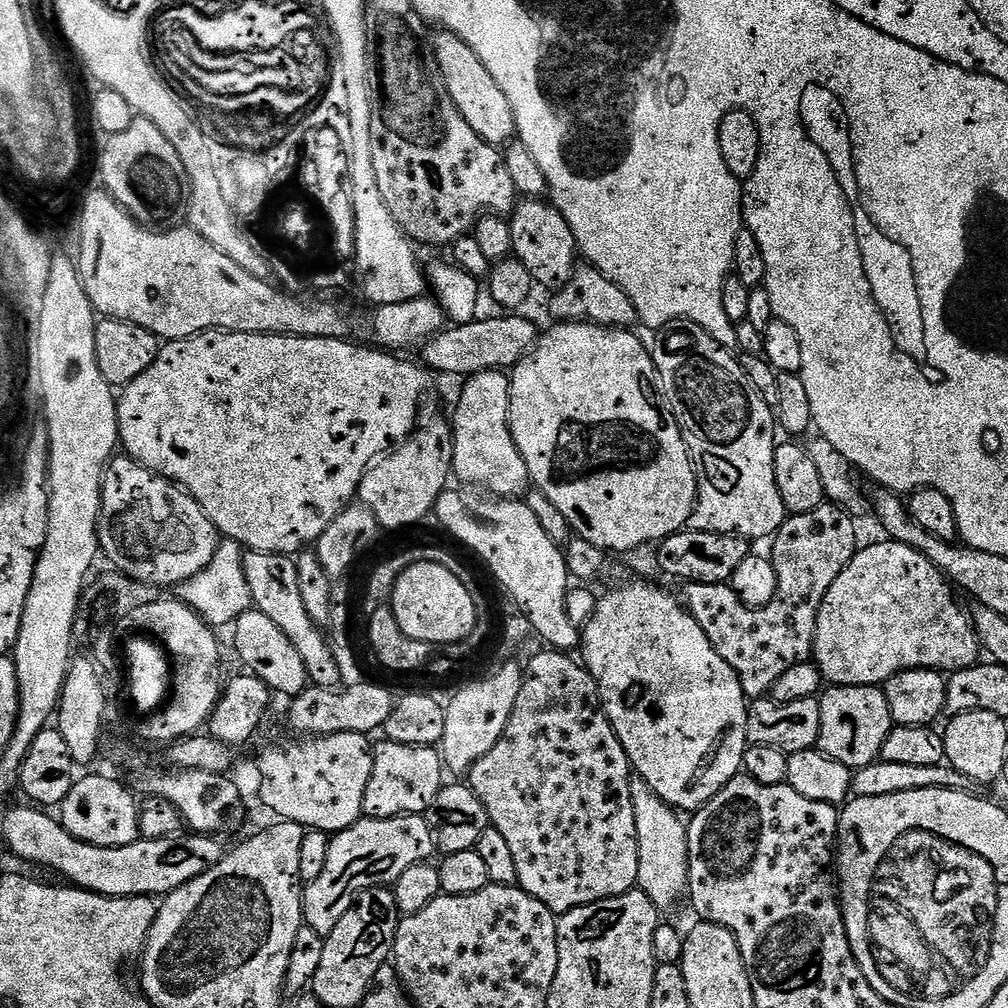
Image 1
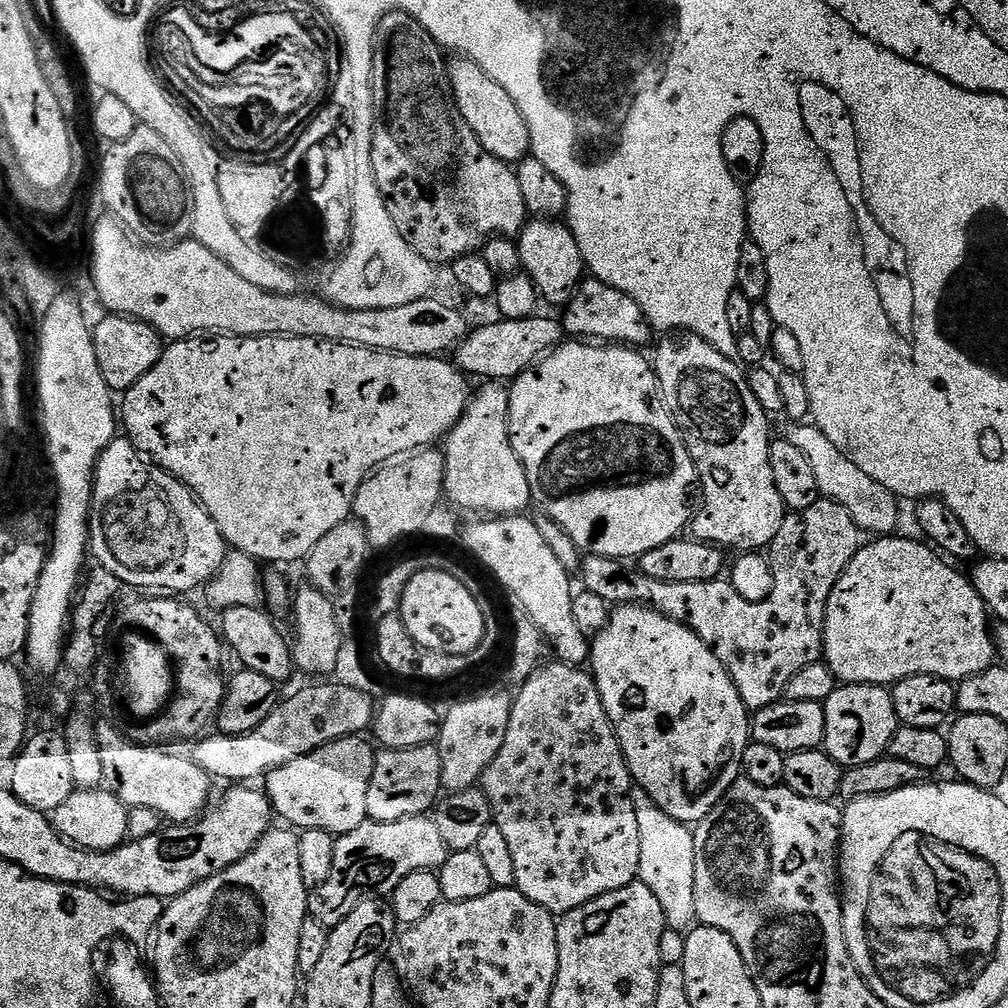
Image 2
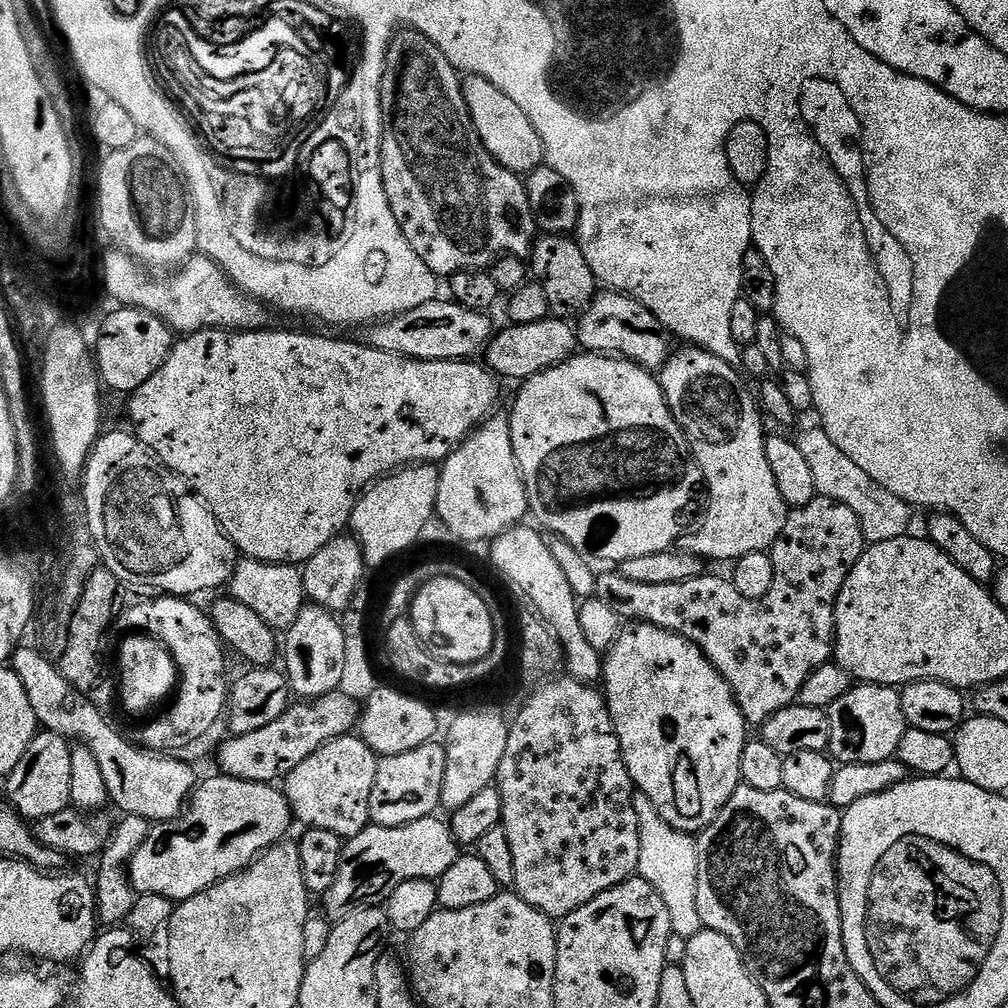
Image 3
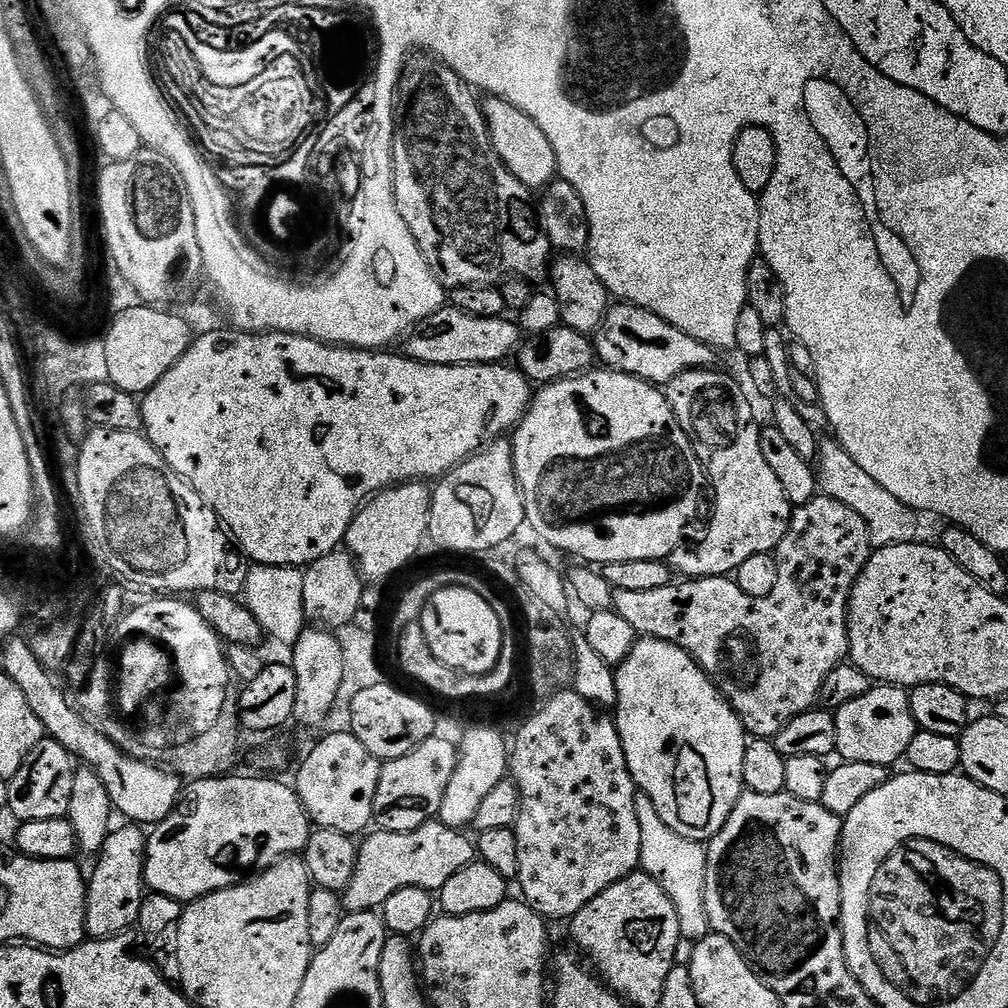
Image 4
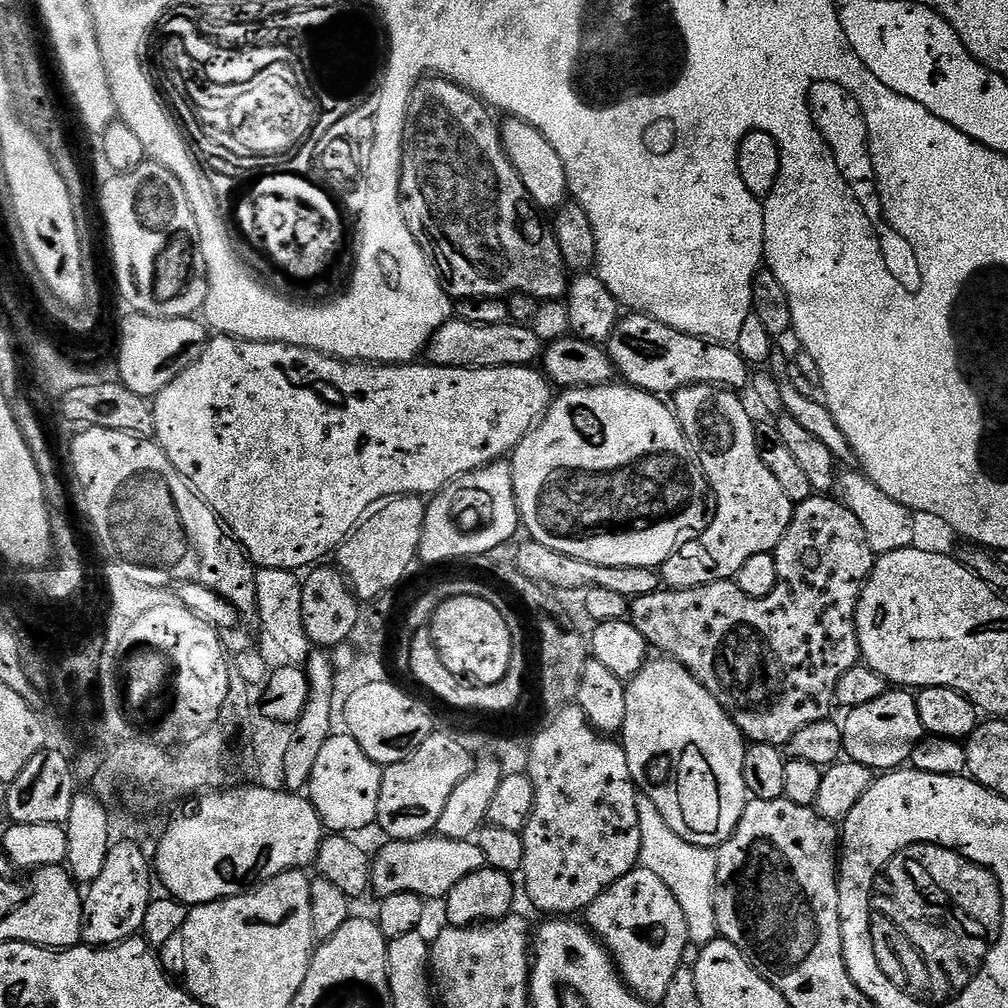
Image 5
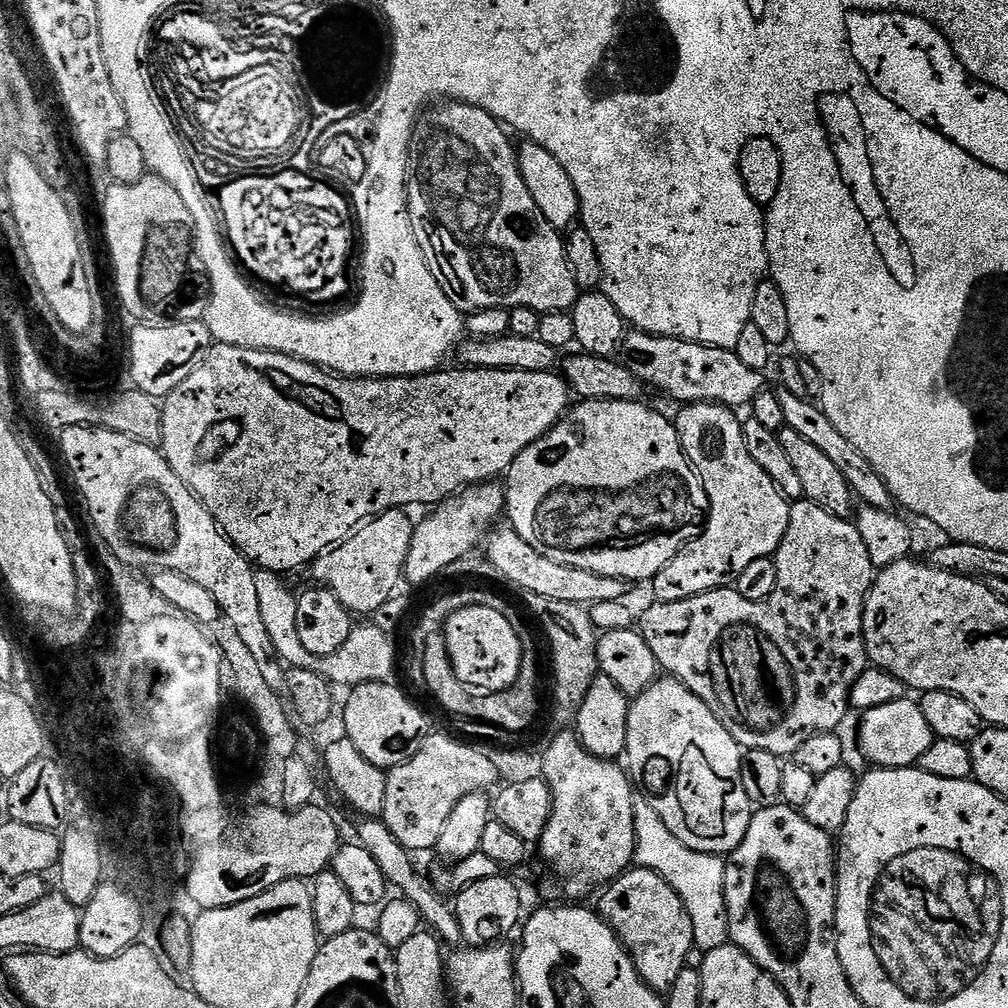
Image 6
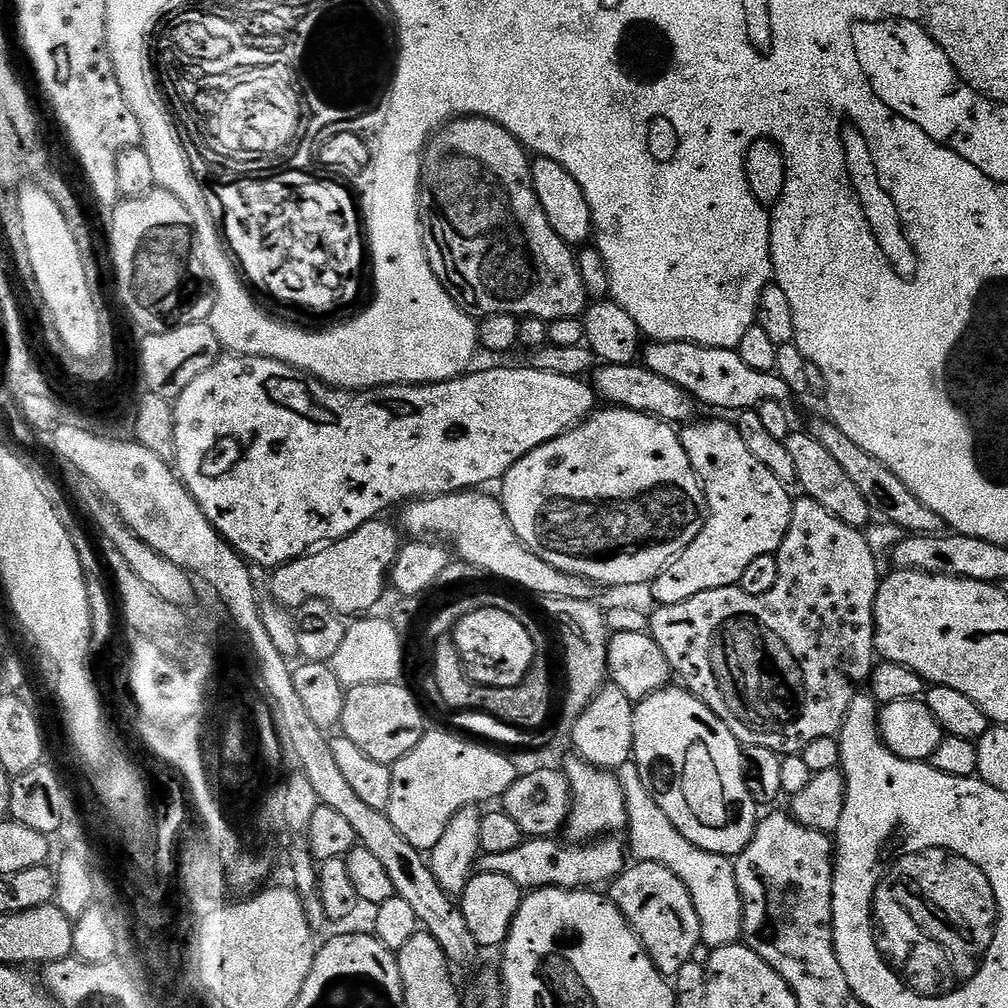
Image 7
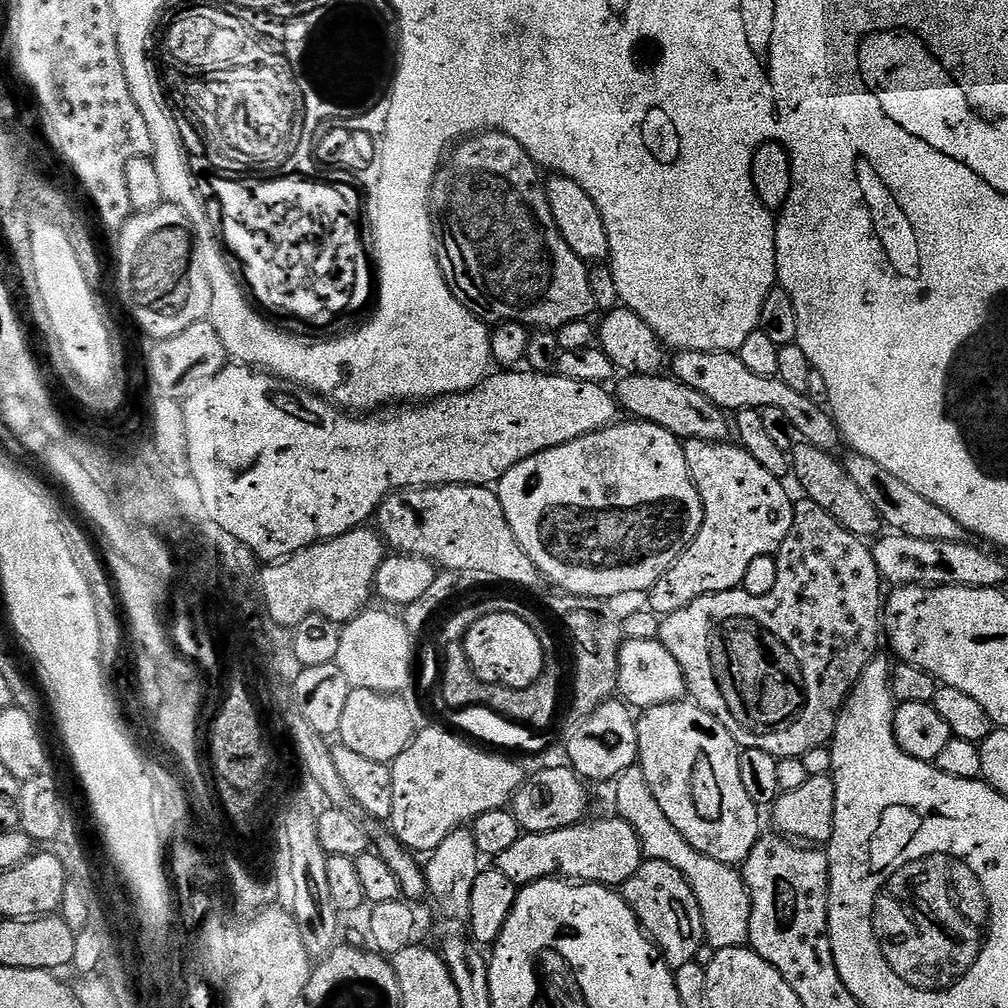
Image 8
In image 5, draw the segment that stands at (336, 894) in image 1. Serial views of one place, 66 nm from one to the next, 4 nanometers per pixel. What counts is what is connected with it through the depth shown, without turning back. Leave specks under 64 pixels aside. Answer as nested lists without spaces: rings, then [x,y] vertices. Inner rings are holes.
[[[429,834],[417,840],[388,840],[380,848],[380,853],[375,853],[372,861],[372,887],[373,893],[377,892],[377,897],[383,898],[390,894],[399,892],[413,892],[423,896],[425,901],[443,901],[444,897],[466,878],[466,874],[474,874],[474,870],[482,870],[486,867],[484,855],[479,846],[472,840],[448,840],[439,834]]]

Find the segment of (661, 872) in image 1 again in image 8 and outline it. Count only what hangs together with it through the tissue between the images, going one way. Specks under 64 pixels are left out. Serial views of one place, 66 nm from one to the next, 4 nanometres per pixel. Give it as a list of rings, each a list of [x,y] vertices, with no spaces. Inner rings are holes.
[[[639,766],[628,768],[614,781],[616,787],[616,808],[621,820],[630,822],[642,842],[642,850],[649,860],[670,862],[674,870],[686,878],[690,890],[694,890],[694,898],[698,898],[698,906],[702,910],[704,923],[704,939],[712,950],[722,948],[742,948],[748,944],[750,934],[750,910],[752,899],[743,875],[733,865],[723,864],[690,846],[670,826],[670,818],[666,818],[662,806],[654,802],[654,794],[650,794],[650,782],[646,782],[646,774],[642,774]]]

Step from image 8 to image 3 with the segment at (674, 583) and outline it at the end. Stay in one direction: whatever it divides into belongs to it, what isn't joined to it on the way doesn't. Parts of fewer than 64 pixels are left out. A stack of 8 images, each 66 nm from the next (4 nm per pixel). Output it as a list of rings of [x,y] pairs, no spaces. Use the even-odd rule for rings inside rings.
[[[684,346],[681,352],[680,349],[675,351],[658,372],[660,388],[664,391],[668,409],[684,431],[692,456],[700,467],[703,483],[708,483],[708,513],[704,516],[704,525],[697,530],[696,536],[689,538],[689,548],[686,548],[687,555],[704,562],[735,562],[746,554],[768,552],[785,535],[788,527],[789,506],[782,494],[778,494],[778,482],[774,482],[770,462],[766,462],[765,417],[758,407],[757,397],[748,393],[748,388],[744,385],[745,377],[732,367],[729,361],[710,354],[704,348]]]

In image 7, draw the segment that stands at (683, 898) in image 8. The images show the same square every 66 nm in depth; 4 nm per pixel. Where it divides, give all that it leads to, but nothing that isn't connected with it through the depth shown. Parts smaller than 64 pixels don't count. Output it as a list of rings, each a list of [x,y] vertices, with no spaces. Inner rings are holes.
[[[636,862],[625,867],[624,871],[610,885],[610,899],[617,910],[624,915],[626,922],[648,952],[659,972],[674,978],[686,962],[697,955],[696,947],[701,947],[698,910],[690,898],[690,890],[682,886],[682,878],[658,866],[658,862]]]

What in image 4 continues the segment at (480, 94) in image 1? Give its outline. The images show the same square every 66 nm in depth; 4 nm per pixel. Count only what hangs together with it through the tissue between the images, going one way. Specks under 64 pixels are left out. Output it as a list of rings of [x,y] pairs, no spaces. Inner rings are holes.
[[[485,99],[482,109],[492,149],[494,154],[498,154],[502,166],[506,166],[506,170],[510,170],[510,174],[514,174],[514,178],[518,178],[518,182],[522,182],[522,186],[529,190],[547,189],[557,179],[558,169],[554,146],[550,146],[550,138],[546,138],[542,130],[538,130],[538,122],[534,122],[526,114],[522,114],[518,106],[510,106],[510,102],[505,100]]]

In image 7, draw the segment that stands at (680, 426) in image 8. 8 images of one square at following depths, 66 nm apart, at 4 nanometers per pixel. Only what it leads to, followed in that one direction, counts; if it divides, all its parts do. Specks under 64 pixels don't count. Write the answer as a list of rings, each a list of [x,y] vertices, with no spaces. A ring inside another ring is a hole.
[[[601,363],[591,373],[590,383],[596,389],[601,401],[618,408],[629,408],[635,412],[645,412],[665,424],[684,426],[695,421],[698,401],[682,386],[674,386],[670,378],[662,378],[662,374],[654,374],[654,370],[644,367],[643,363],[606,364]]]

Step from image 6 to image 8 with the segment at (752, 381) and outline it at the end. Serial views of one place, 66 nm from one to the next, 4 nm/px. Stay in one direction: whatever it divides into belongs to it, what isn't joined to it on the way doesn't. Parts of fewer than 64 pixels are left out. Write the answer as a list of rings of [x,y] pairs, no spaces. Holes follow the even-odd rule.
[[[677,351],[676,356],[671,357],[671,375],[680,380],[686,386],[706,394],[710,402],[714,402],[725,413],[735,414],[744,408],[777,408],[786,410],[786,418],[794,422],[797,437],[825,450],[836,450],[842,444],[842,437],[835,420],[821,405],[814,403],[805,393],[798,390],[790,390],[786,382],[782,382],[775,376],[763,376],[754,374],[742,362],[742,358],[734,352],[681,352]]]

